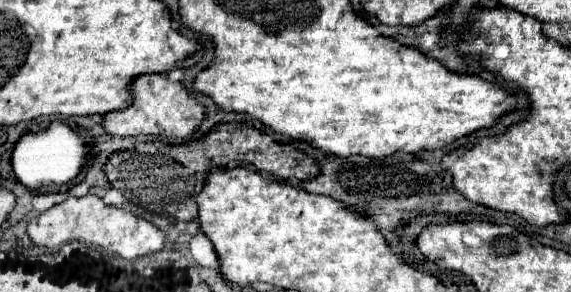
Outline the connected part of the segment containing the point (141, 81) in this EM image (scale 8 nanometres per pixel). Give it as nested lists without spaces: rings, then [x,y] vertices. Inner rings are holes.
[[[145,74],[133,82],[133,104],[125,110],[109,112],[103,120],[103,128],[113,136],[139,136],[155,134],[167,138],[185,138],[199,130],[207,116],[207,108],[197,102],[181,82],[171,82],[161,74]]]

